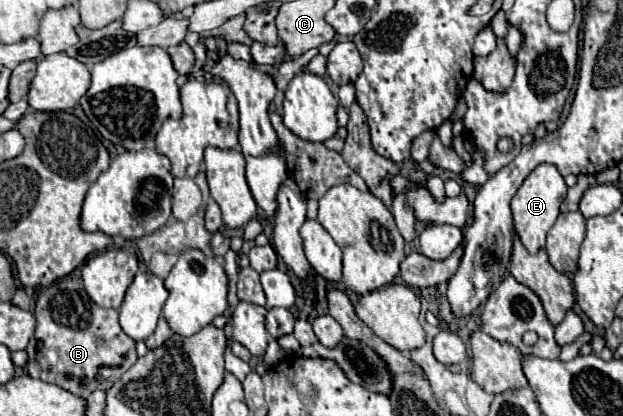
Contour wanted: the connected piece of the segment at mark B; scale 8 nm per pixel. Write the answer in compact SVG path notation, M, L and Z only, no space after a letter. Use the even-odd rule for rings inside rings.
M61 278L57 282L53 282L51 286L43 288L41 294L37 296L37 304L35 304L35 318L37 318L37 328L33 338L29 340L29 346L25 348L25 352L29 354L27 360L27 374L31 378L43 380L43 382L51 382L57 384L77 396L87 398L93 390L109 390L127 368L131 368L137 360L137 352L135 352L135 340L131 340L119 326L117 320L119 312L117 310L107 310L97 306L83 290L83 282L75 280L75 278Z

